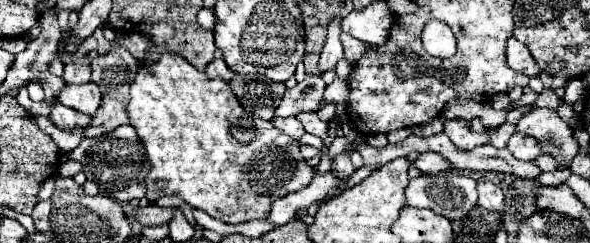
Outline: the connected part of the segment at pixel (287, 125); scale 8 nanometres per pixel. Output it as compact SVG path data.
M279 118L279 120L275 120L273 124L275 124L283 134L287 134L287 136L291 136L291 138L297 138L297 140L305 134L301 122L297 122L295 118Z

